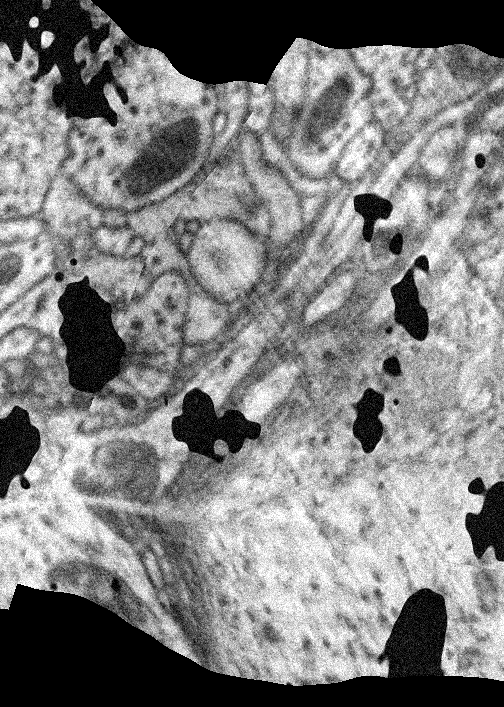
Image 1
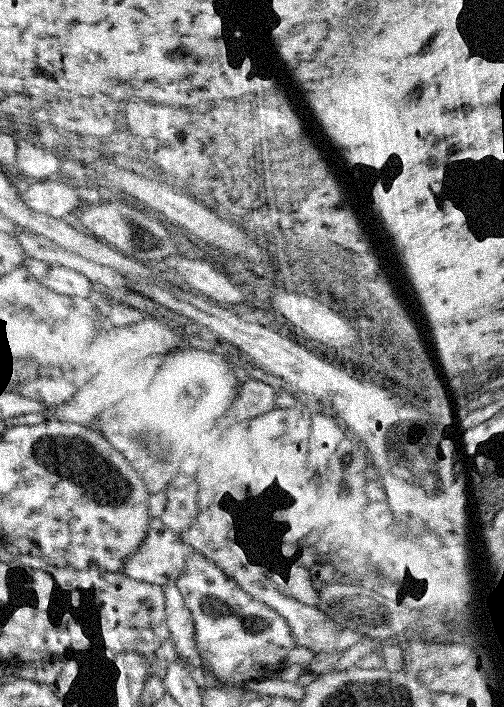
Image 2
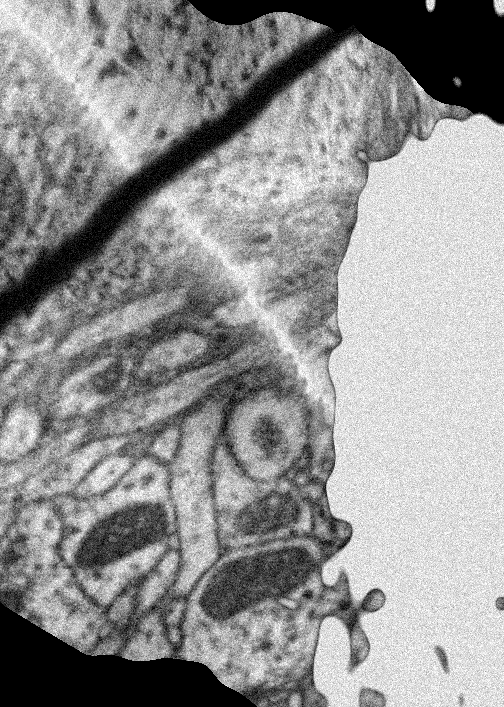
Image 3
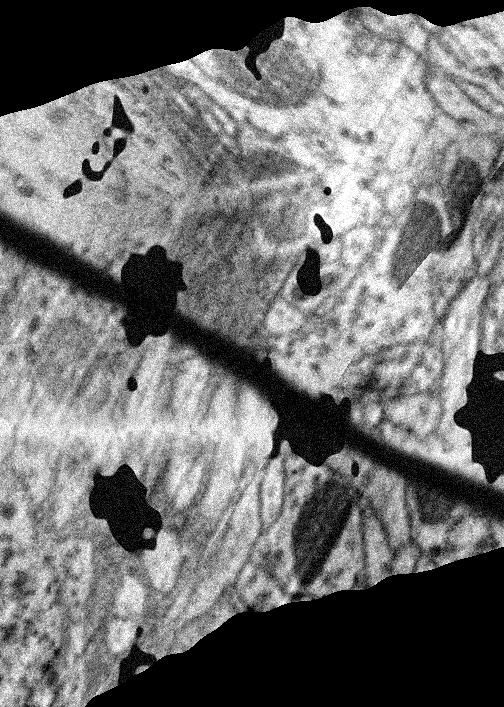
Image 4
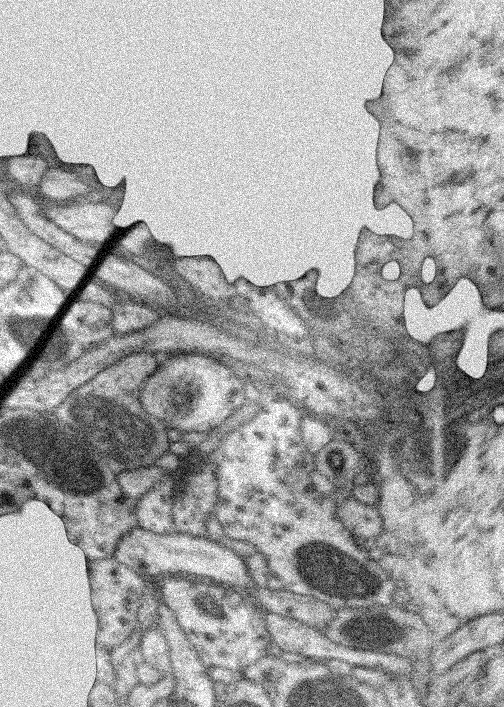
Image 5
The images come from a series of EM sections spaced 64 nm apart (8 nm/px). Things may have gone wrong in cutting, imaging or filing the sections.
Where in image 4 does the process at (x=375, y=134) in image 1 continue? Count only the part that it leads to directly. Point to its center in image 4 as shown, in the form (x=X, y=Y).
(x=272, y=489)

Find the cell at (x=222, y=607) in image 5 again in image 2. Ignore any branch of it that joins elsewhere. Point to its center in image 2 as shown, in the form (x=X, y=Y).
(x=243, y=643)

